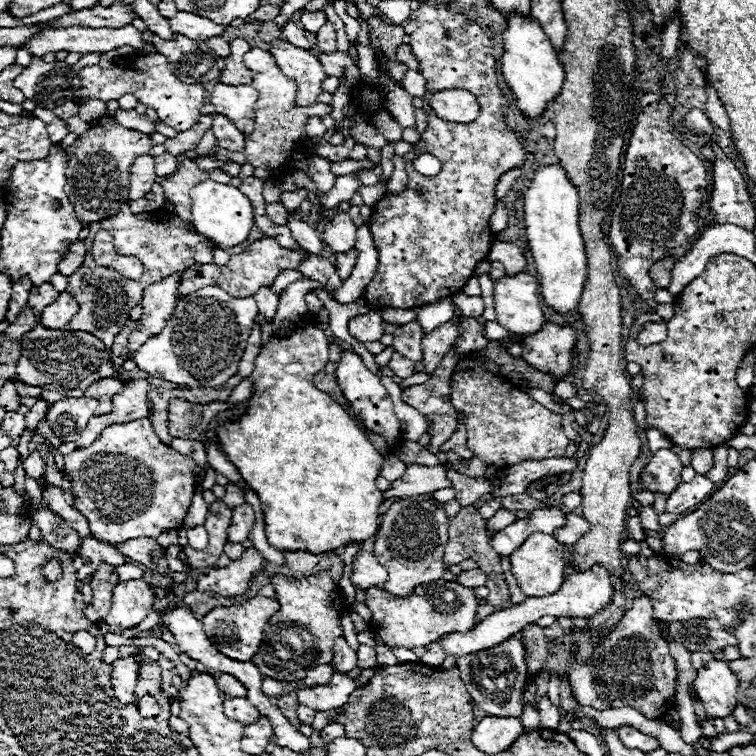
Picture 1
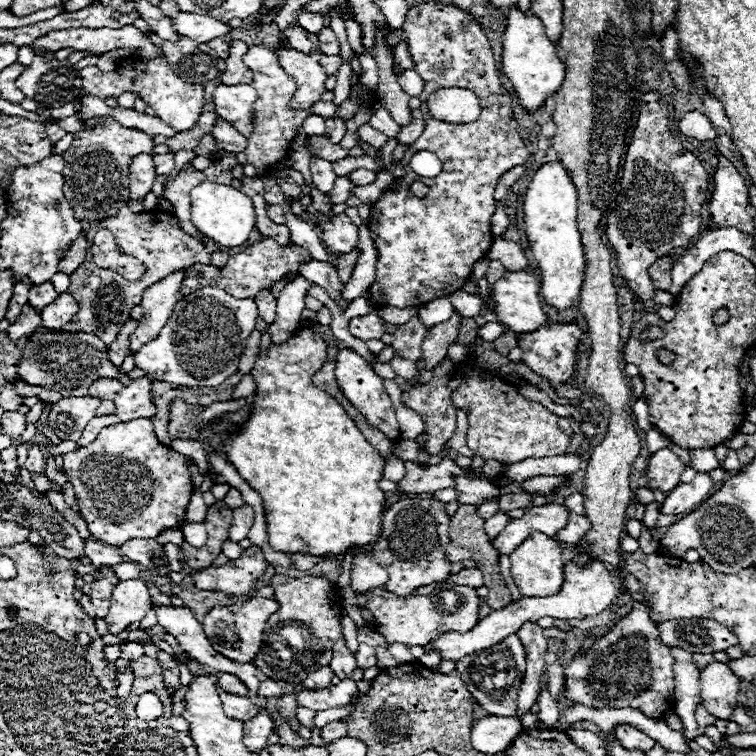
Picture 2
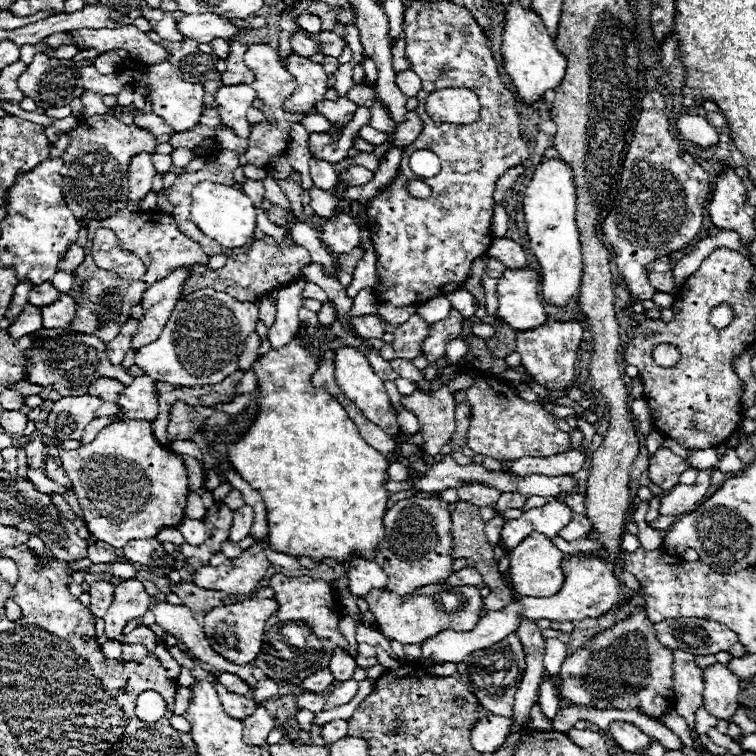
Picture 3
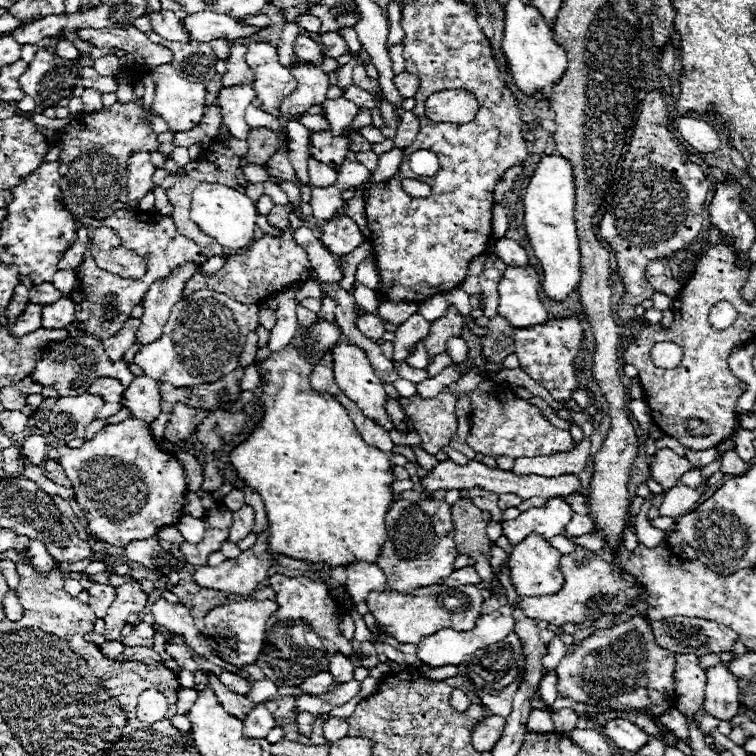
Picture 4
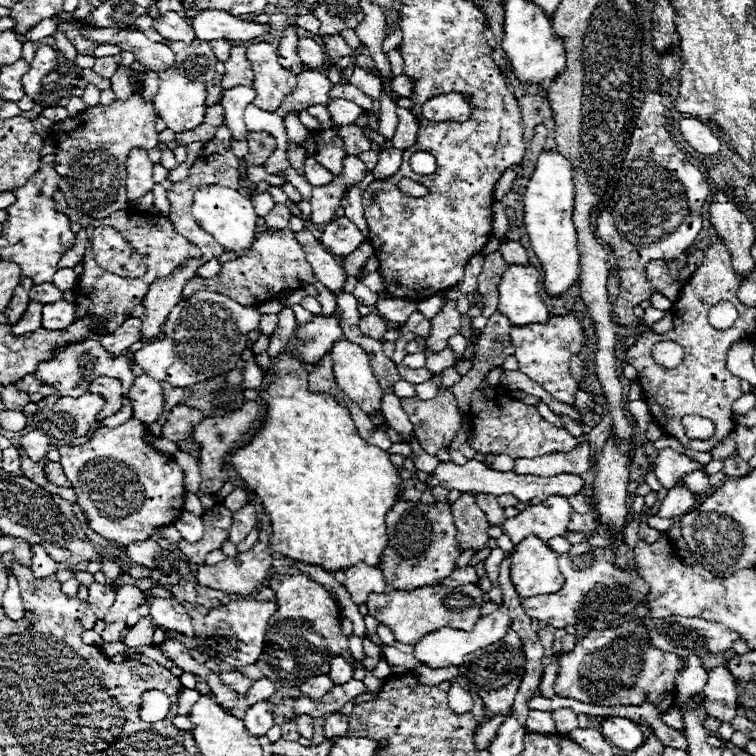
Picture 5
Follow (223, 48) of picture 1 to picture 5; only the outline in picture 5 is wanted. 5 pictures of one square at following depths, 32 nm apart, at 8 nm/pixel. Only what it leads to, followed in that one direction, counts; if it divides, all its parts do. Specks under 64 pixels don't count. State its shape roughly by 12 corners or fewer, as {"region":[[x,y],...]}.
{"region":[[210,40],[214,56],[220,62],[230,58],[230,44],[228,40]]}

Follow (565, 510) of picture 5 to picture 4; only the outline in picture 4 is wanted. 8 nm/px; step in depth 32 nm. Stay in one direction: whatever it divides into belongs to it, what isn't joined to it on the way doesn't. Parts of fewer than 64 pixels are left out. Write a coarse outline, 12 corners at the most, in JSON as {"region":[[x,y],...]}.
{"region":[[562,498],[530,508],[502,524],[512,546],[538,532],[558,536],[572,518]]}

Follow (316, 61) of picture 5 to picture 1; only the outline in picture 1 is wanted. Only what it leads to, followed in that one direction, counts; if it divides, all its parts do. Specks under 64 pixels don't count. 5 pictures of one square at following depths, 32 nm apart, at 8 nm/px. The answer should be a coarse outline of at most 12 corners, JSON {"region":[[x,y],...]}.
{"region":[[294,20],[282,26],[282,38],[310,50],[304,30]]}

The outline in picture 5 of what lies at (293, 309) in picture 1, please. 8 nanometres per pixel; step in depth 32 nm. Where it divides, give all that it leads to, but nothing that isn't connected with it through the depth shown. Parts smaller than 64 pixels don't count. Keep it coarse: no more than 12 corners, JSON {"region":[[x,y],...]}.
{"region":[[290,306],[278,312],[278,328],[270,336],[270,356],[278,354],[296,332]]}

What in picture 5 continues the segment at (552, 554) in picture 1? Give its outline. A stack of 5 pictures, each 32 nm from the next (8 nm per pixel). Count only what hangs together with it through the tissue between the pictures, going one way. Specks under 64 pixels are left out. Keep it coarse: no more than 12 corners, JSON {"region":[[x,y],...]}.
{"region":[[538,536],[514,548],[512,584],[520,598],[564,584],[558,554]]}

